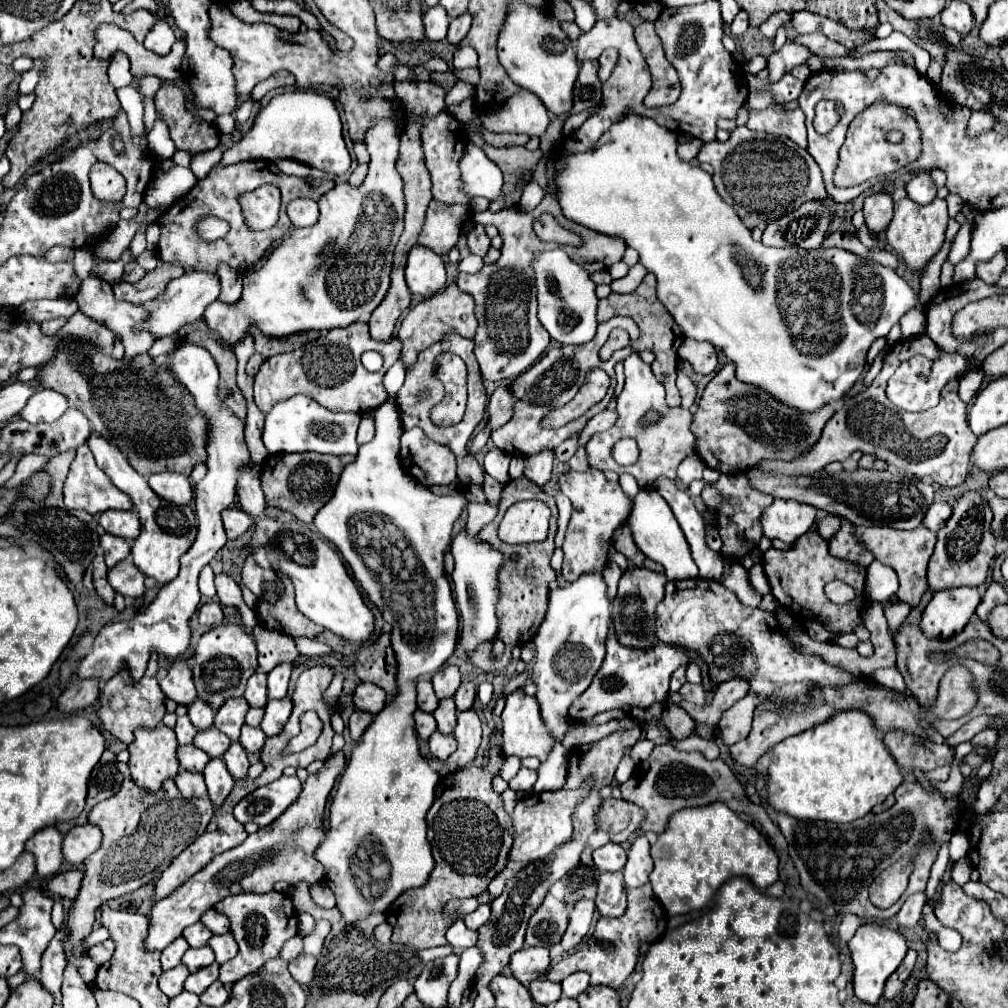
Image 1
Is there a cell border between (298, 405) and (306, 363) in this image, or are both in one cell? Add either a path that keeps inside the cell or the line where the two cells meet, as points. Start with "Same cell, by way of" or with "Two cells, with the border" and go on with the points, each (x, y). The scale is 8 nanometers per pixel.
Two cells, with the border (265, 415), (270, 412), (270, 409), (273, 409), (275, 404), (288, 400), (297, 394), (304, 394), (333, 412), (361, 414)

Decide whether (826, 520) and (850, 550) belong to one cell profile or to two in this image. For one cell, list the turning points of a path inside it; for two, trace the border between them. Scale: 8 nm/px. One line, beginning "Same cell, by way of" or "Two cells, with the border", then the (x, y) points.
Two cells, with the border (828, 541), (839, 531), (839, 528), (841, 528), (843, 522)

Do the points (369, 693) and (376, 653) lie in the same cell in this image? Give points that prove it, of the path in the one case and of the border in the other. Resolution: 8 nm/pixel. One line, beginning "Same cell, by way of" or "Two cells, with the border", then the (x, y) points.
Two cells, with the border (362, 682), (370, 682), (371, 684), (376, 684), (378, 687), (383, 688), (389, 700)

